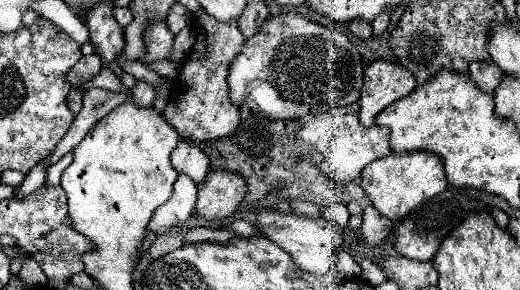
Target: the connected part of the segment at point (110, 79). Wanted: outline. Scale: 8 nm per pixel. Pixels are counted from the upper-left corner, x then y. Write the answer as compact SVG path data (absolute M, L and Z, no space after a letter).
M101 68L90 81L83 84L80 89L85 92L91 88L107 88L107 90L115 90L115 92L129 92L119 78L113 74L111 68Z

